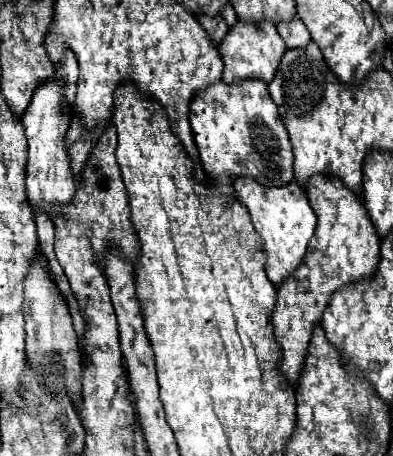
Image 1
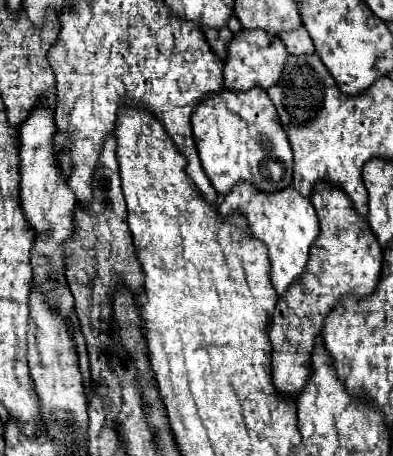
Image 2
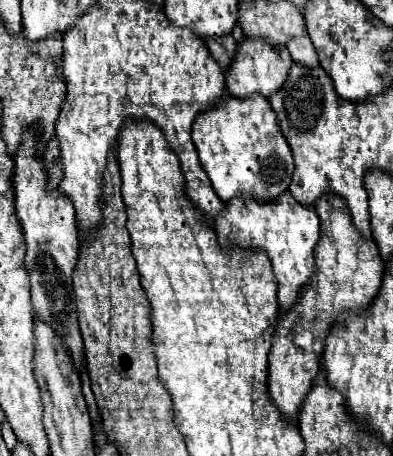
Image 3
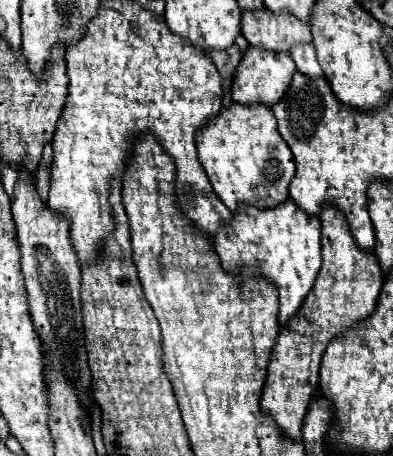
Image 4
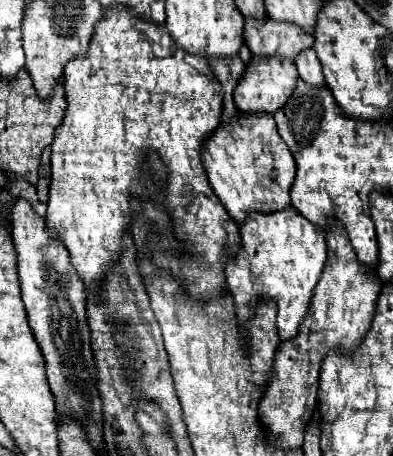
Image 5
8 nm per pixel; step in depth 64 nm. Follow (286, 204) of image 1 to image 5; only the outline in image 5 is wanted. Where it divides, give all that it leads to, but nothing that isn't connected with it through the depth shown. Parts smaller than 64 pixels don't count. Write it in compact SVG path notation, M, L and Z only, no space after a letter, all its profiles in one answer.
M292 206L270 214L248 212L240 224L240 248L226 260L228 264L224 264L226 284L234 296L238 318L246 320L258 300L272 296L278 302L276 324L280 338L288 340L288 336L296 336L296 328L308 312L308 300L324 270L326 250L324 230L316 228L310 220L304 220Z

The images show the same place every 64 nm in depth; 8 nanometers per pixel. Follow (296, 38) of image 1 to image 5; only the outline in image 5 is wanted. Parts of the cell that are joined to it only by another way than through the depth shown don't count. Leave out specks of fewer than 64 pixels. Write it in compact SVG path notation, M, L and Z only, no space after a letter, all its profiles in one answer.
M306 48L302 50L296 58L296 68L298 68L298 74L304 82L310 82L314 86L322 86L324 82L324 74L322 74L322 64L318 62L318 56L314 52L314 48Z

